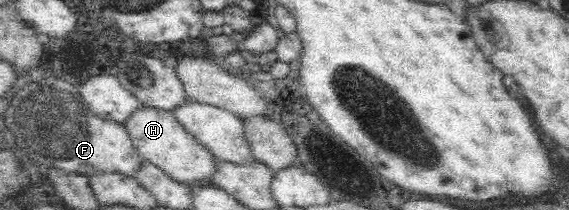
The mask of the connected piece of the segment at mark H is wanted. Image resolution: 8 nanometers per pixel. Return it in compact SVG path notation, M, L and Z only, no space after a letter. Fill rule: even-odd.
M140 105L123 124L142 160L160 167L174 181L189 184L204 178L212 179L215 157L204 144L183 128L172 111Z

